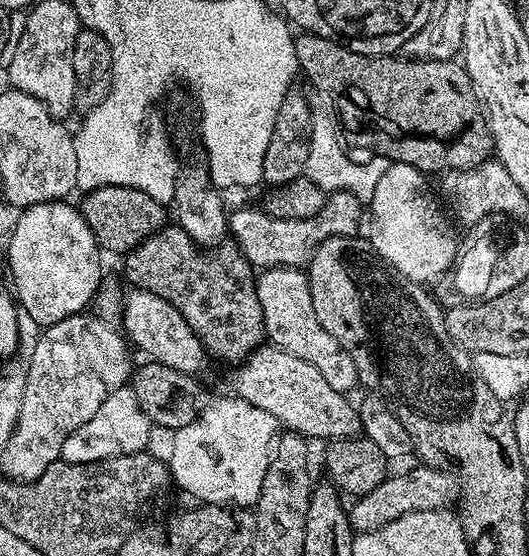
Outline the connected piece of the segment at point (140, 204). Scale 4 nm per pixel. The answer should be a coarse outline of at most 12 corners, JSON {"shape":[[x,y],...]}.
{"shape":[[132,187],[91,189],[82,217],[107,254],[166,228],[167,206]]}

